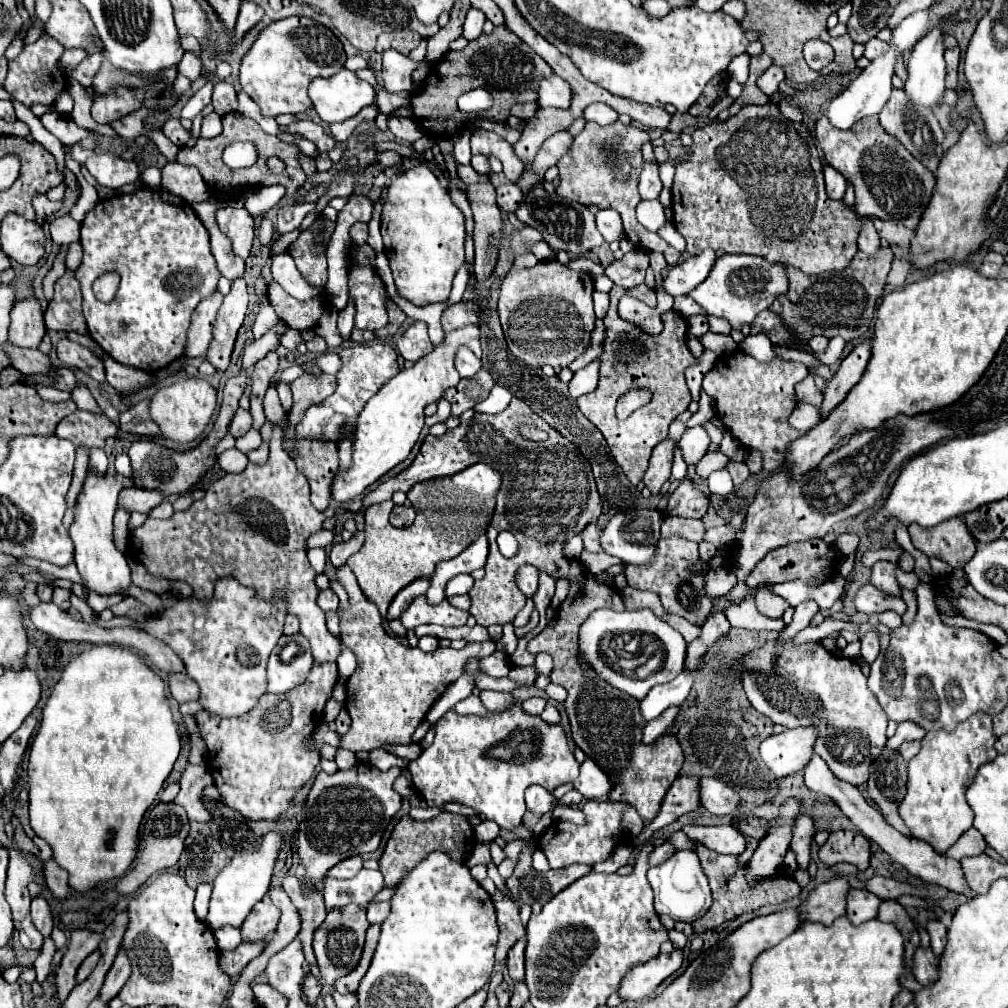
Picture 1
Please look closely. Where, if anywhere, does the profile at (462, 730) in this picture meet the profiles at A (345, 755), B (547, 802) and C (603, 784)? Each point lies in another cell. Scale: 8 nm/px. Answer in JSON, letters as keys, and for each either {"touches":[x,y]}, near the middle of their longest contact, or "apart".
{"A":"apart","B":{"touches":[528,787]},"C":{"touches":[578,773]}}

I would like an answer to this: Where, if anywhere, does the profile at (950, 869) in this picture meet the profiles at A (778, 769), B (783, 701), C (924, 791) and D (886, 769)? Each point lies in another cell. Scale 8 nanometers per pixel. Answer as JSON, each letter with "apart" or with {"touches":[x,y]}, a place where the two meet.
{"A":{"touches":[809,761]},"B":{"touches":[833,773]},"C":{"touches":[928,843]},"D":{"touches":[892,825]}}

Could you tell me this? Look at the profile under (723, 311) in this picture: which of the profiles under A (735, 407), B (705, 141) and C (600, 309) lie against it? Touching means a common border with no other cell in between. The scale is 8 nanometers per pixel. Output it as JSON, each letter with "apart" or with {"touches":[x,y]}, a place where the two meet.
{"A":"apart","B":{"touches":[755,255]},"C":"apart"}

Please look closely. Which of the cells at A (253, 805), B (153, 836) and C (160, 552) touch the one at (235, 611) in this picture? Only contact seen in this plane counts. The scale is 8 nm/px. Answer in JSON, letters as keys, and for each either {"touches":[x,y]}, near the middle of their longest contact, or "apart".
{"A":{"touches":[236,715]},"B":"apart","C":{"touches":[243,585]}}

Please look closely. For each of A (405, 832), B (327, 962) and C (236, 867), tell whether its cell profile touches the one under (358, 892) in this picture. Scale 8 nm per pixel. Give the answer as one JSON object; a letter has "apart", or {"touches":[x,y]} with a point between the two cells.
{"A":{"touches":[382,876]},"B":{"touches":[347,905]},"C":"apart"}

